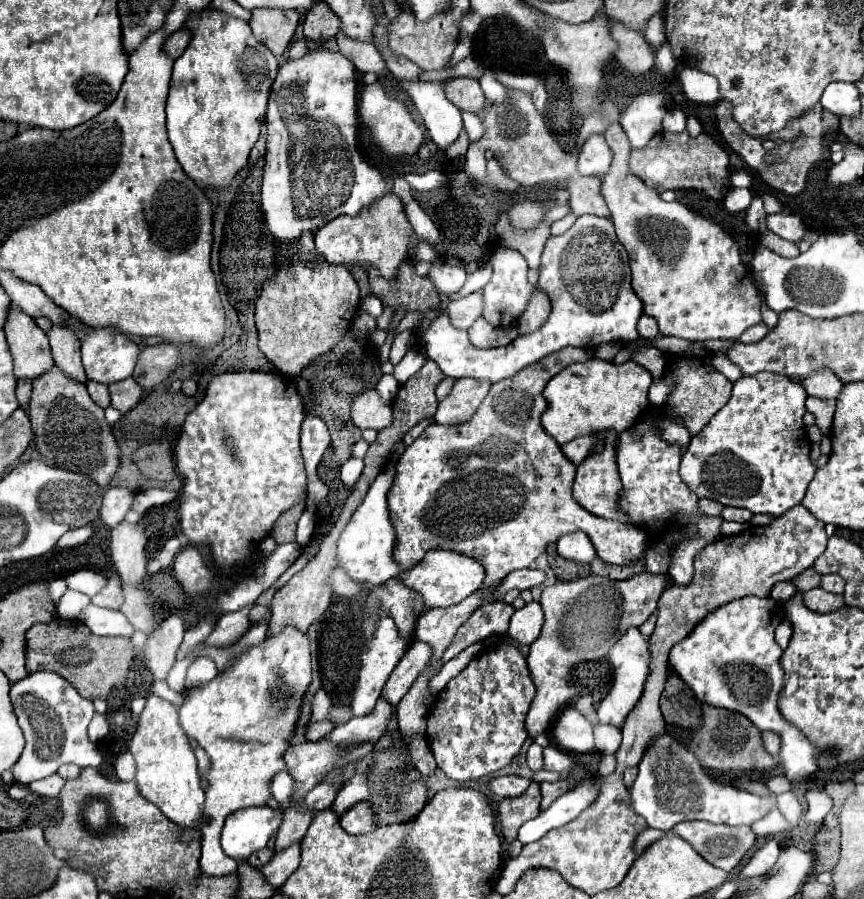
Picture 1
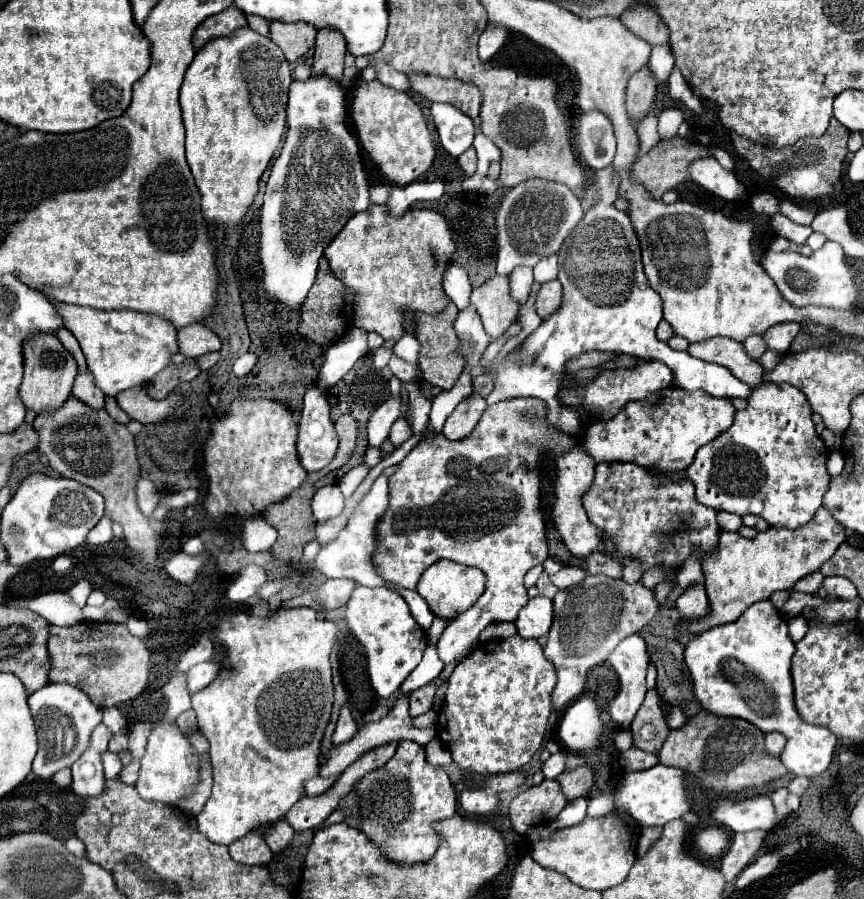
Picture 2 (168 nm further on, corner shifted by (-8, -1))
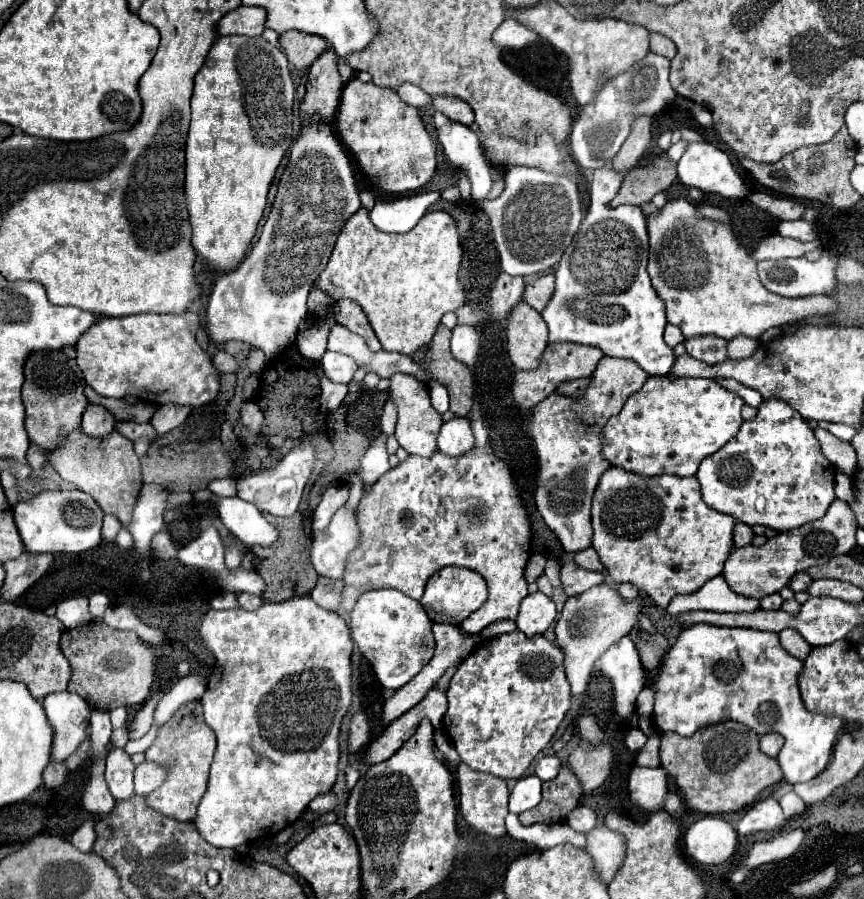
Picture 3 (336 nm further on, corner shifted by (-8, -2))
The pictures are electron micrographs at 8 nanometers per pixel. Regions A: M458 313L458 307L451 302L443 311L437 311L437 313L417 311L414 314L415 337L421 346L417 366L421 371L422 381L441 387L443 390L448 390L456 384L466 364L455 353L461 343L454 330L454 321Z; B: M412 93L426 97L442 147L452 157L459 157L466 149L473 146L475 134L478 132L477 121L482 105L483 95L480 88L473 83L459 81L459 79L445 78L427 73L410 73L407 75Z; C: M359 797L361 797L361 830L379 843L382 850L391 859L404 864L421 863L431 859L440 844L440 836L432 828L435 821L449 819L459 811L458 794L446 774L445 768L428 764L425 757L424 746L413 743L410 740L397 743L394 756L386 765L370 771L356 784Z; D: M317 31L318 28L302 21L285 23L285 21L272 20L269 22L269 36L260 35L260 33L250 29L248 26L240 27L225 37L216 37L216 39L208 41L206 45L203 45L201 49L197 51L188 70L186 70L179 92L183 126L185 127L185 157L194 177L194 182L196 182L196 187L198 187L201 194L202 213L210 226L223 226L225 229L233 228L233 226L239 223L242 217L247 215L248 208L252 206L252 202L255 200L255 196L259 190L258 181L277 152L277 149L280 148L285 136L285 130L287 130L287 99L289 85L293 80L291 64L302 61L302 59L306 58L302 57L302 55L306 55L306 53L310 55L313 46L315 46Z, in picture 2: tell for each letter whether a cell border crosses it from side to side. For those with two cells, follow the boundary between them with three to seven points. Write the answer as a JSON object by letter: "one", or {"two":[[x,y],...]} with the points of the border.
{"A":"one","B":{"two":[[428,103],[431,101],[449,102],[476,121]]},"C":"one","D":{"two":[[269,36],[280,50],[290,64]]}}

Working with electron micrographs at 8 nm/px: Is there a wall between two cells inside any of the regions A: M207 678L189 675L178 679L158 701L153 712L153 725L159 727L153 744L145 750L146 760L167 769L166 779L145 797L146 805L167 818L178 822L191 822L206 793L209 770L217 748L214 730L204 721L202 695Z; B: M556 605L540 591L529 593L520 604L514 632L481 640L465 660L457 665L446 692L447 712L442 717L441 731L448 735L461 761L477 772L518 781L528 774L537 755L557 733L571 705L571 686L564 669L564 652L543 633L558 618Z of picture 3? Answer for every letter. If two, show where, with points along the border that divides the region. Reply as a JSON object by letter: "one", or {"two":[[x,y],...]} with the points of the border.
{"A":{"two":[[200,701],[193,699],[184,703],[169,719],[158,726]]},"B":{"two":[[517,629],[527,635],[534,633],[542,634]]}}

